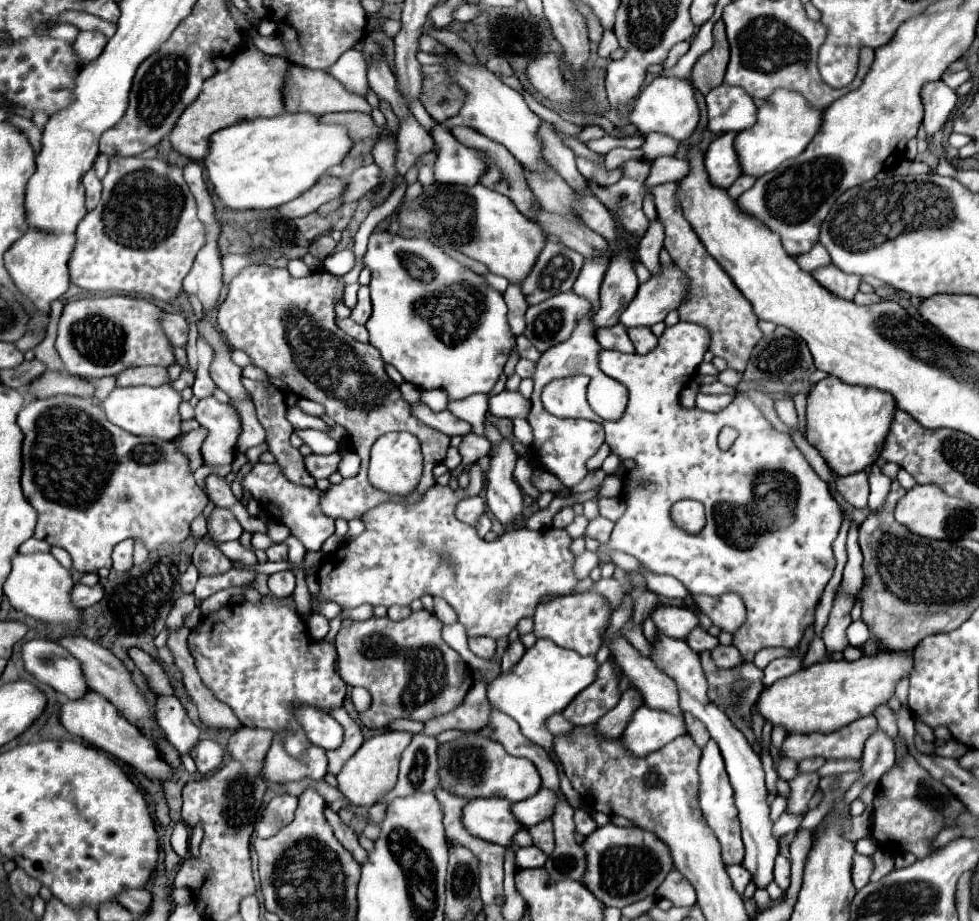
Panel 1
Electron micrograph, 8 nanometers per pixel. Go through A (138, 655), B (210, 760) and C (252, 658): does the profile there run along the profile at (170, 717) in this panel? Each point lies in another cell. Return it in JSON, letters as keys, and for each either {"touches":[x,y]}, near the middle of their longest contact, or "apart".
{"A":{"touches":[164,694]},"B":{"touches":[196,745]},"C":"apart"}

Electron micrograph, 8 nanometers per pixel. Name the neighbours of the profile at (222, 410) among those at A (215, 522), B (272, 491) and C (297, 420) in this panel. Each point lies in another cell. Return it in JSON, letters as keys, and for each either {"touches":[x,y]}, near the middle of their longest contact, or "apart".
{"A":"apart","B":"apart","C":"apart"}

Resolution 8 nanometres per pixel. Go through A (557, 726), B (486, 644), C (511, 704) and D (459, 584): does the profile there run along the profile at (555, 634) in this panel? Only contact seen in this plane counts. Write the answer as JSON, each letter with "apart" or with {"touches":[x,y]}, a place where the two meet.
{"A":"apart","B":"apart","C":{"touches":[565,647]},"D":{"touches":[562,595]}}

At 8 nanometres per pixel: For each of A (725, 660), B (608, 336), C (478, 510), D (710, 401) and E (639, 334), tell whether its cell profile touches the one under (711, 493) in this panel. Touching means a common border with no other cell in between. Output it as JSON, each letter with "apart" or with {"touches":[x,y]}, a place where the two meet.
{"A":{"touches":[738,651]},"B":{"touches":[618,351]},"C":"apart","D":{"touches":[715,411]},"E":{"touches":[650,350]}}

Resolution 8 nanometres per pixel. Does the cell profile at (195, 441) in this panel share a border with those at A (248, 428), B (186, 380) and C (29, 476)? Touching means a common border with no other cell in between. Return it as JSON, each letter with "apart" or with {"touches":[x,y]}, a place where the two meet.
{"A":"apart","B":"apart","C":{"touches":[186,455]}}

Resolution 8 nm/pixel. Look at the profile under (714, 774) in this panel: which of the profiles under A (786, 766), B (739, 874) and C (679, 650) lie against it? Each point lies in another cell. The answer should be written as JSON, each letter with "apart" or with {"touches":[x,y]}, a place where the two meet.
{"A":"apart","B":{"touches":[733,864]},"C":{"touches":[733,796]}}

